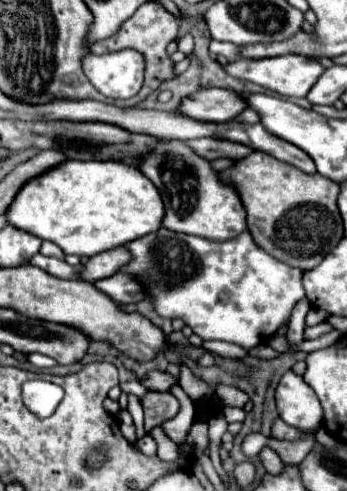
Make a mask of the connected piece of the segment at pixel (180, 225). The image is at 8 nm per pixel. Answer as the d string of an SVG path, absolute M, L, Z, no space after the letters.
M182 141L158 143L140 169L160 189L166 211L162 225L166 229L200 235L210 241L228 241L246 231L246 211L234 187L222 185L210 163L192 153Z

